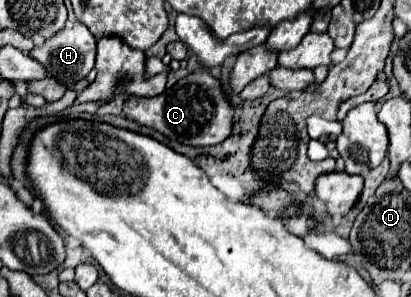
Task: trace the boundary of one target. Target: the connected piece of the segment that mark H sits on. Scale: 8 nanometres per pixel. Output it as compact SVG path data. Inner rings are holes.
M83 23L61 29L55 37L35 47L29 55L43 63L51 77L71 87L75 81L85 79L95 63L95 37Z

